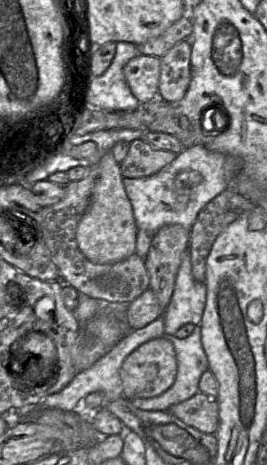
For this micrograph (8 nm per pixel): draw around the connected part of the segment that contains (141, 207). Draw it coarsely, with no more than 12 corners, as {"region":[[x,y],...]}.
{"region":[[195,145],[154,175],[123,177],[137,229],[191,229],[238,174]]}

